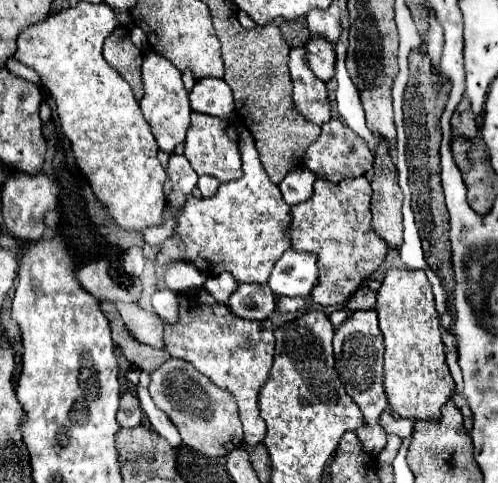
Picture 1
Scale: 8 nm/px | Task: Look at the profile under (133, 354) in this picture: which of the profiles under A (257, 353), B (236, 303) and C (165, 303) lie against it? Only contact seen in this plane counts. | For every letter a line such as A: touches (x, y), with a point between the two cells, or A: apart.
A: touches (167, 351)
B: apart
C: apart

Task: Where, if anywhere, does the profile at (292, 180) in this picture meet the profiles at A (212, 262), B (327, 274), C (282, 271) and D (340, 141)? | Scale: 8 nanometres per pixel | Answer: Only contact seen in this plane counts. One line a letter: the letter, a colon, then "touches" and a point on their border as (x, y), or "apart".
A: touches (282, 196)
B: touches (309, 197)
C: apart
D: touches (311, 170)

